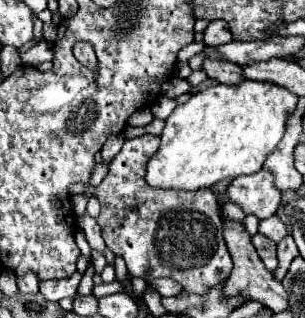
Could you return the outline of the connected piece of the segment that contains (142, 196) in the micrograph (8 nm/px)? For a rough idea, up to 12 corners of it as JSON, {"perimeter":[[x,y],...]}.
{"perimeter":[[158,136],[96,188],[130,276],[204,294],[232,270],[212,190],[152,190]]}

